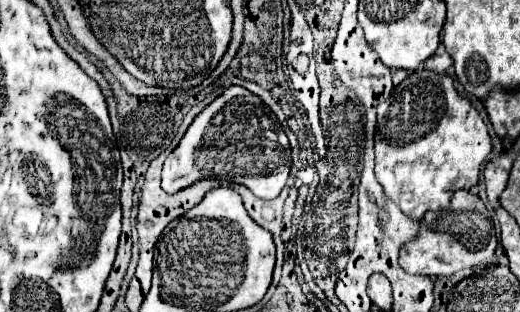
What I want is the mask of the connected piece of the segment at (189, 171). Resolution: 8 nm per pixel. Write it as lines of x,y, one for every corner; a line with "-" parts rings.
230,85
190,123
178,147
162,169
162,187
178,191
190,183
214,177
246,185
254,195
272,199
280,193
290,173
290,145
278,117
264,101
240,85

